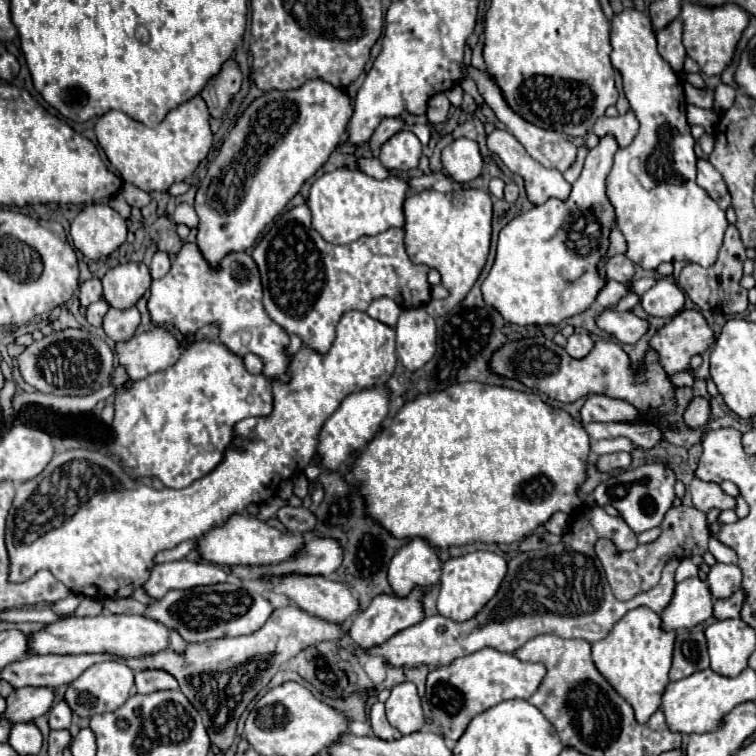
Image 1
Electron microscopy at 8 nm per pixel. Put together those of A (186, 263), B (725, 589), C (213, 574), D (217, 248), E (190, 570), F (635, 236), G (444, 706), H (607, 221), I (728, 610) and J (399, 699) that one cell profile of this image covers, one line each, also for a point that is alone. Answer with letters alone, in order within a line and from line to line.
A
B
C E
D
F
G
H
I
J

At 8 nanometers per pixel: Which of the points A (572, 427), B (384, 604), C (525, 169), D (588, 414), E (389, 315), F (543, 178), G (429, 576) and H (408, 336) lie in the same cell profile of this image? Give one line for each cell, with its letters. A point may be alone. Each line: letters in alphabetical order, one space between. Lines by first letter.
A
B
C F
D
E
G
H

